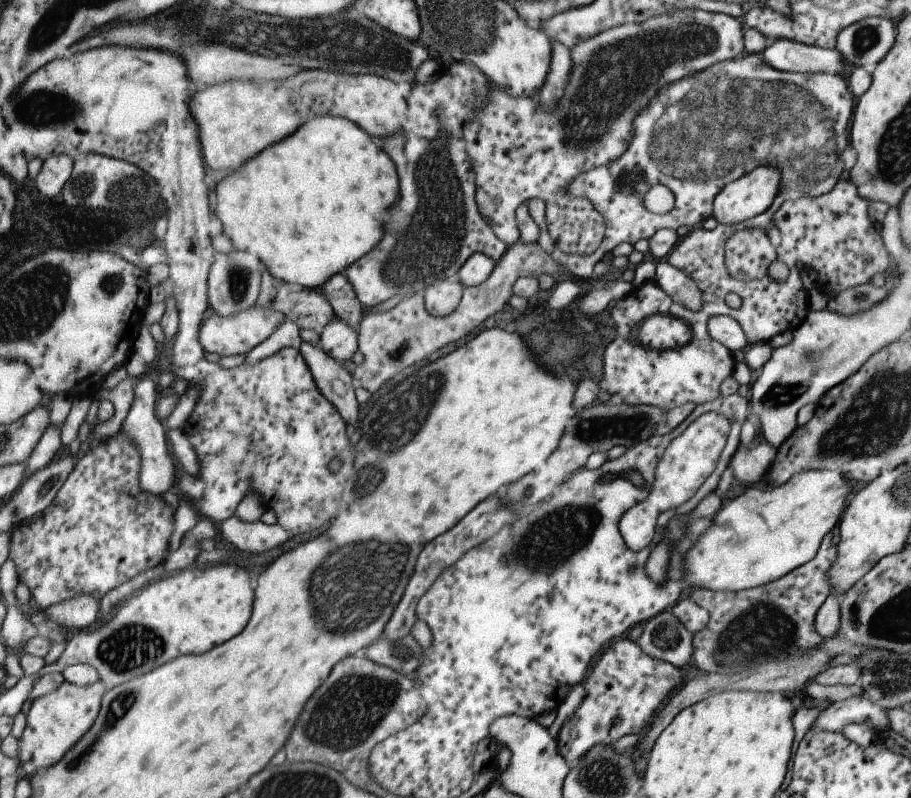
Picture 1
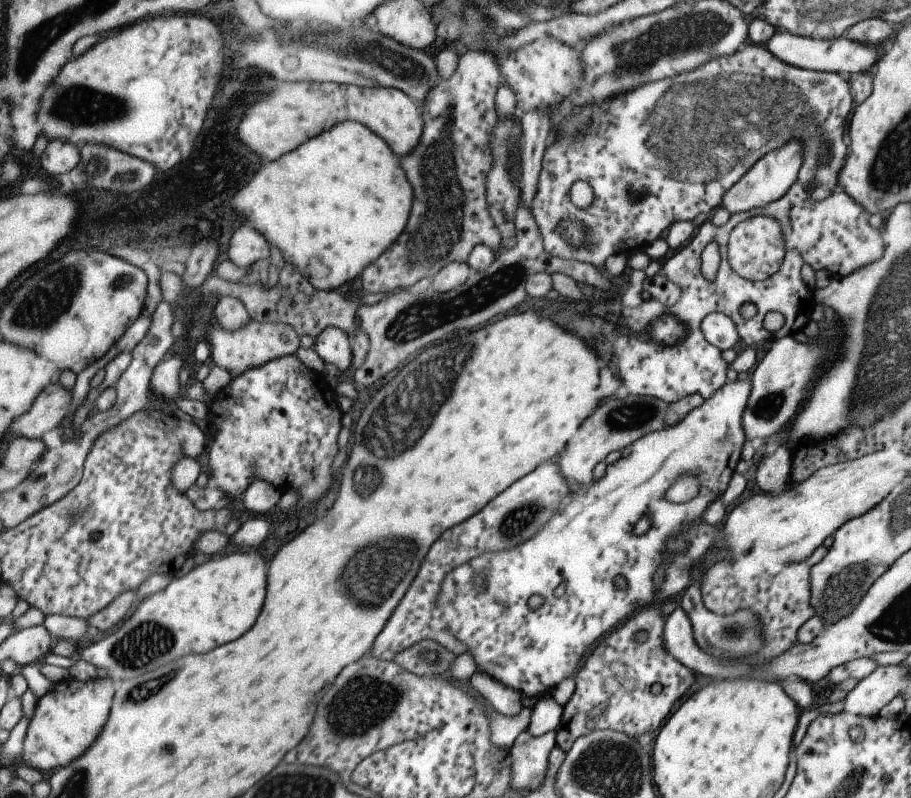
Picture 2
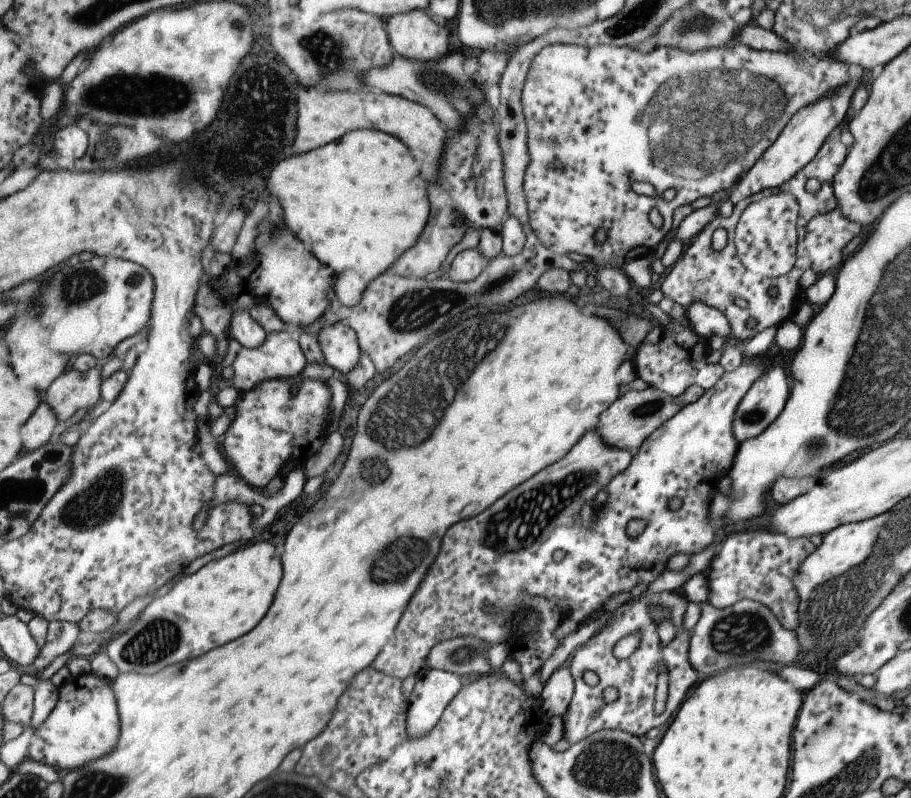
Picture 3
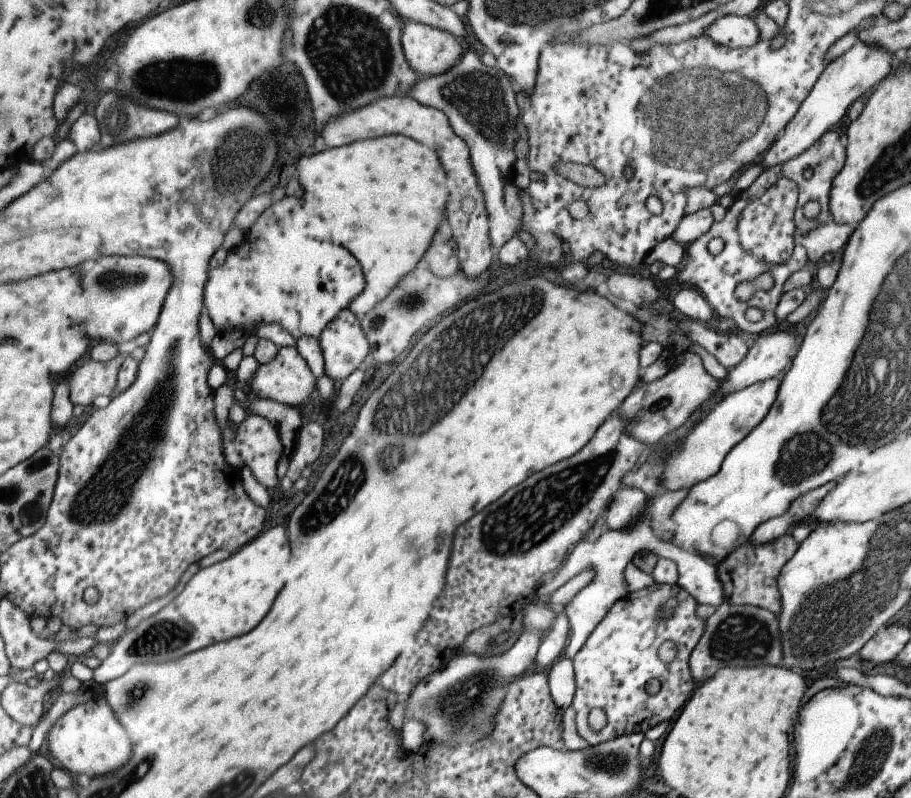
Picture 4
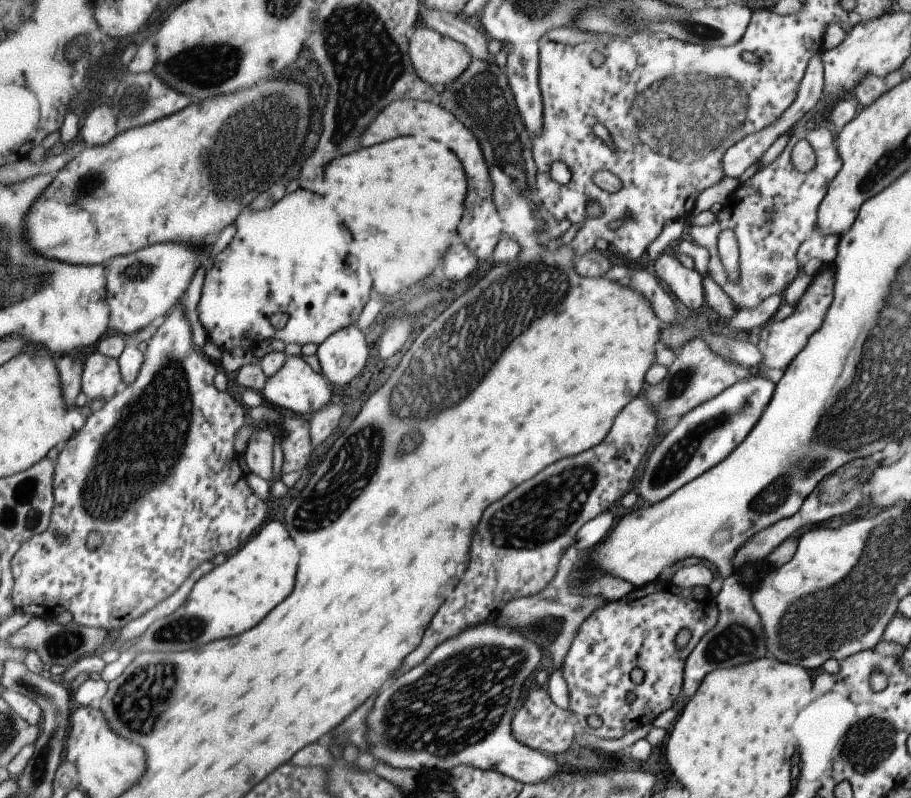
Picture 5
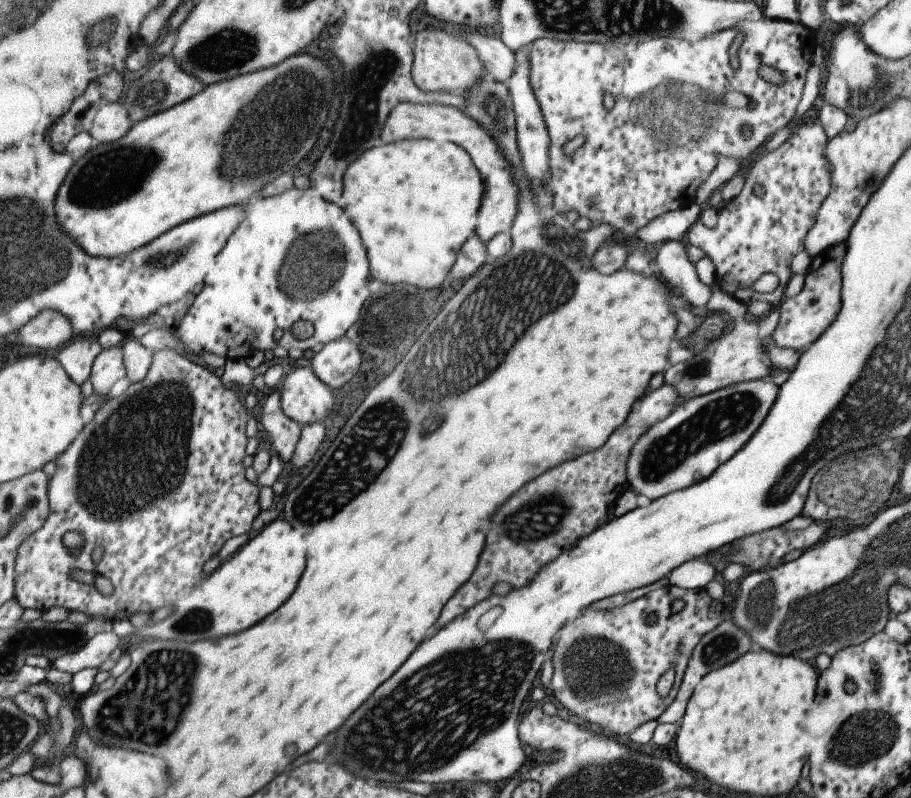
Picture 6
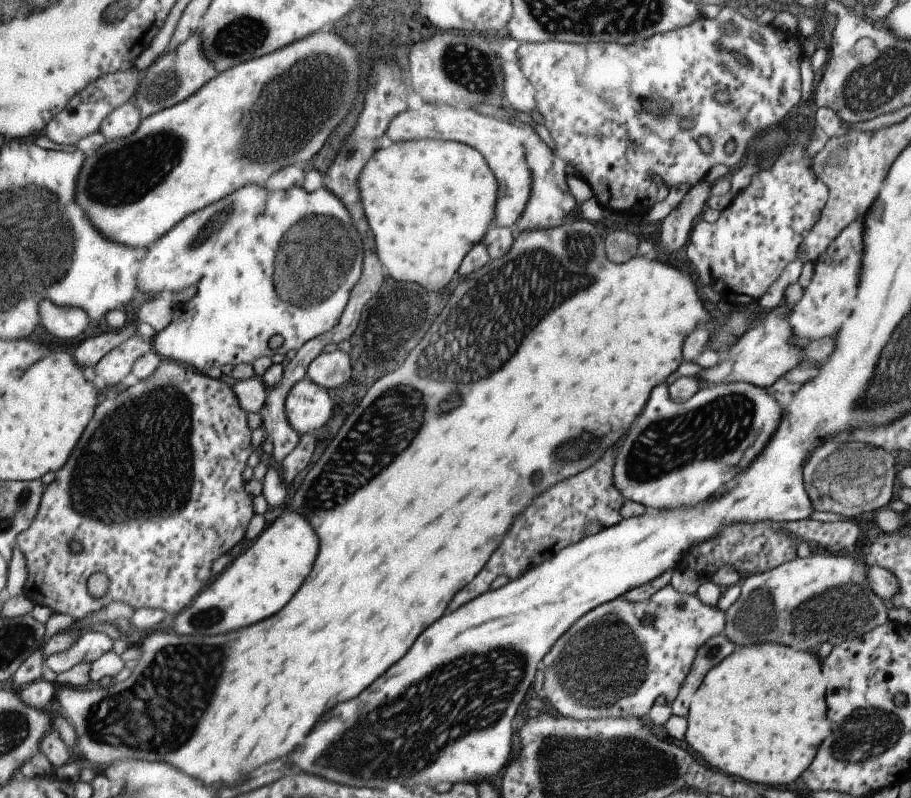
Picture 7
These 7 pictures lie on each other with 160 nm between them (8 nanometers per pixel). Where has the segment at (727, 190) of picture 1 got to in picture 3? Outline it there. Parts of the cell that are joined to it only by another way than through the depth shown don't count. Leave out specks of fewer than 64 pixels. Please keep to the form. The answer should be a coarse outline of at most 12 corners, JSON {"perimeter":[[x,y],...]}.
{"perimeter":[[861,77],[796,110],[728,195],[775,188],[839,126]]}

